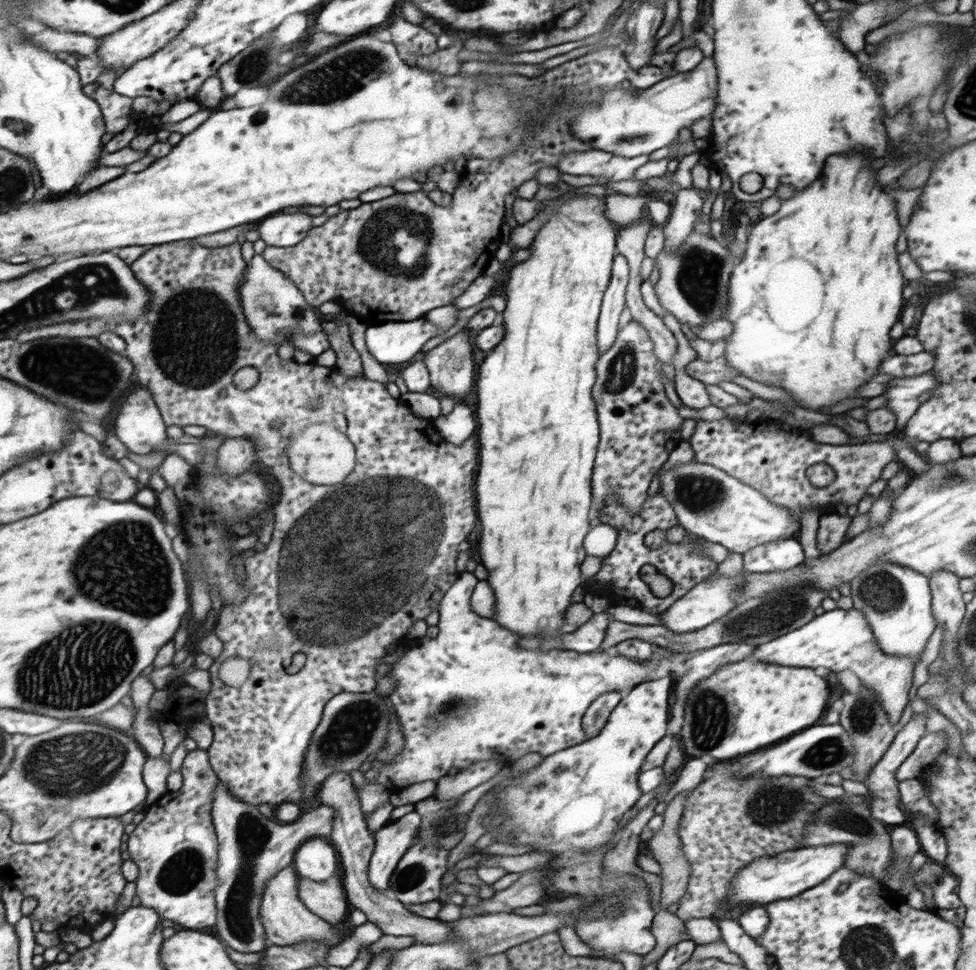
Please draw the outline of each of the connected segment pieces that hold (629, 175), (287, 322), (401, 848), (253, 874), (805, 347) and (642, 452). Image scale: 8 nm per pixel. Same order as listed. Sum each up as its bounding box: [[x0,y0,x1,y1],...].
[[557,150,648,182],[239,254,331,357],[369,812,420,892],[214,780,335,954],[721,154,903,412],[591,320,681,514]]

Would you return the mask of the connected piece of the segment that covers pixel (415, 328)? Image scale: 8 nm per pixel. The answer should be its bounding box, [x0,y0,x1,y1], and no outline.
[365,318,437,365]

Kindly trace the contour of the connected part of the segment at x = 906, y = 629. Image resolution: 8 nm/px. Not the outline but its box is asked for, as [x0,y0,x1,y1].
[849,562,935,665]

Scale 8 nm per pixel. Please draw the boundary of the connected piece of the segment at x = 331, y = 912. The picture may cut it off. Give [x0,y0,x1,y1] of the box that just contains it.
[299,864,351,925]

